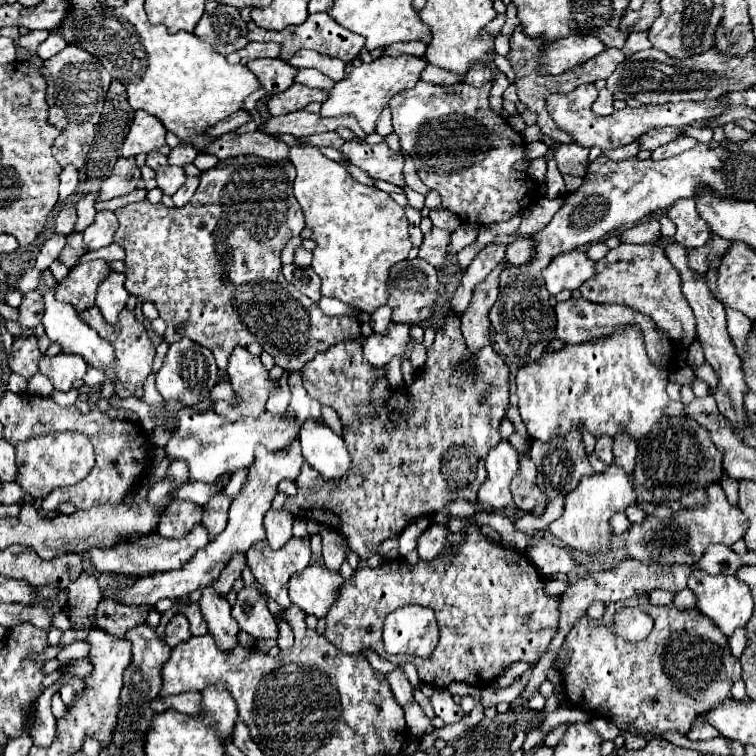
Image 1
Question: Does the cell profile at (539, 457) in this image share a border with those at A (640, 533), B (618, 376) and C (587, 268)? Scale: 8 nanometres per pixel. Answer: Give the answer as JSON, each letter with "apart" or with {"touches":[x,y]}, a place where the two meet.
{"A":"apart","B":{"touches":[553,438]},"C":"apart"}

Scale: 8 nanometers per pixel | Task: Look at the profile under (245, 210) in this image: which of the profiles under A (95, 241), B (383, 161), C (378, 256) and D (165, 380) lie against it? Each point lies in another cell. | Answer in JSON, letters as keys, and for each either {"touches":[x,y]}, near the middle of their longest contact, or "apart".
{"A":{"touches":[118,225]},"B":"apart","C":{"touches":[293,191]},"D":{"touches":[203,347]}}

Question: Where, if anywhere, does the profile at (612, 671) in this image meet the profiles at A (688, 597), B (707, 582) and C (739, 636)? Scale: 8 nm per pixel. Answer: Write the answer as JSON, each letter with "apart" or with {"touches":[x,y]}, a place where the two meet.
{"A":{"touches":[682,610]},"B":{"touches":[712,622]},"C":{"touches":[731,650]}}

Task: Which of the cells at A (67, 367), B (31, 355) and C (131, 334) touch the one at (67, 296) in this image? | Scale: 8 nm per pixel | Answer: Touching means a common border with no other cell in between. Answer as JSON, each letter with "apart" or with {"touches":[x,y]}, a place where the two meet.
{"A":"apart","B":"apart","C":{"touches":[87,308]}}

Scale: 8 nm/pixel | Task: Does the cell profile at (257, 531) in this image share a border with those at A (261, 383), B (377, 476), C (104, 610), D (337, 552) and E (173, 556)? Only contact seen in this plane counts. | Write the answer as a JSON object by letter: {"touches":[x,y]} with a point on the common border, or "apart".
{"A":"apart","B":{"touches":[299,472]},"C":{"touches":[131,604]},"D":"apart","E":{"touches":[178,567]}}

